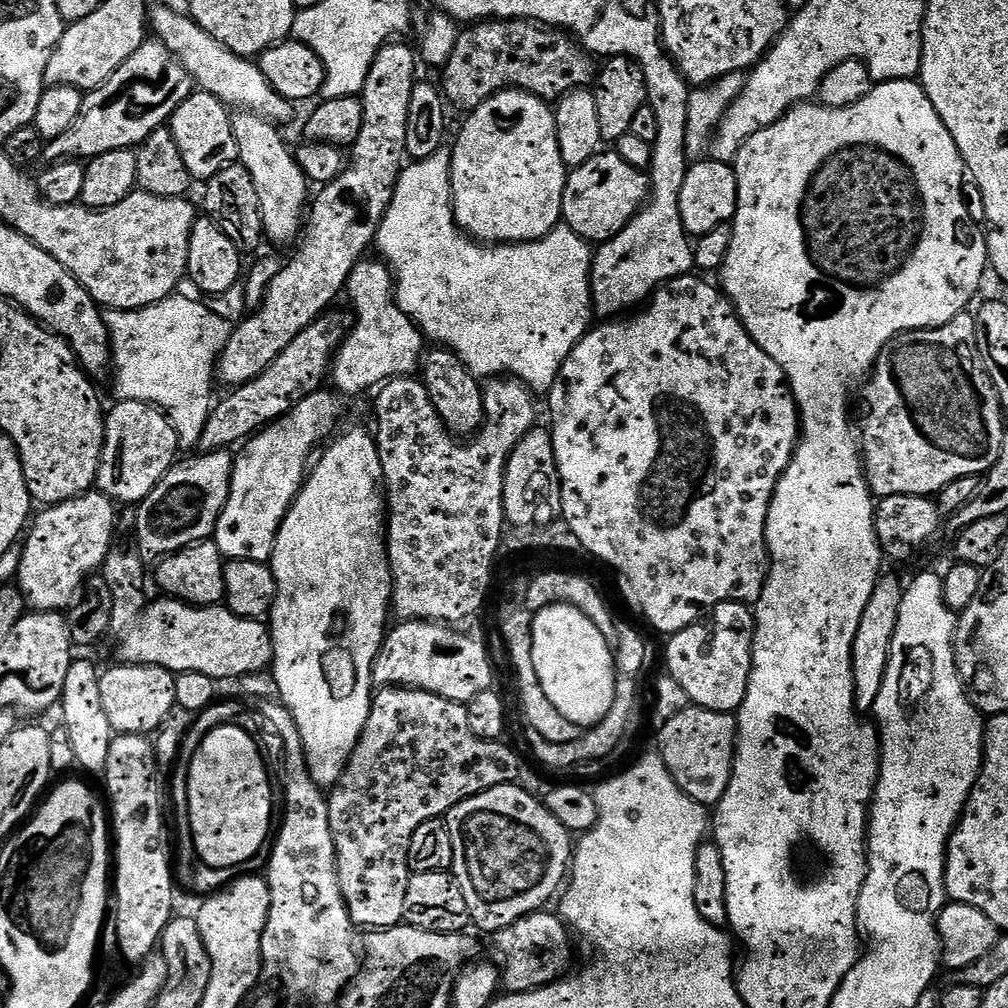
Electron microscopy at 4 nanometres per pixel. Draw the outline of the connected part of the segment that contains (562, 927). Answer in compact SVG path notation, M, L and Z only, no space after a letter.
M548 911L532 912L529 916L523 916L518 922L491 933L492 961L490 964L498 973L499 987L505 993L533 992L536 988L544 988L547 984L555 983L569 971L567 970L568 959L572 956L572 940L568 937L570 929L555 911L552 911L553 913Z

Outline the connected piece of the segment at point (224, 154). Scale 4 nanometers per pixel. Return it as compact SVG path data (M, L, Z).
M199 90L193 91L192 96L186 98L186 102L182 102L182 106L178 106L178 110L174 110L170 127L174 134L174 142L178 142L178 151L182 153L182 159L186 162L186 170L190 170L193 181L212 180L214 174L218 174L218 170L226 170L226 166L237 163L240 159L238 142L234 138L232 129L232 116L226 105L218 98L214 98L214 94Z

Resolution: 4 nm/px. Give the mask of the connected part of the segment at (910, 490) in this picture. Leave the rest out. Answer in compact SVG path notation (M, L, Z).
M961 314L937 328L896 336L878 354L863 388L864 413L860 416L860 428L858 424L858 443L862 449L864 476L873 497L932 498L958 478L983 477L998 462L1006 438L1006 412L1000 407L1000 399L980 357L975 315Z

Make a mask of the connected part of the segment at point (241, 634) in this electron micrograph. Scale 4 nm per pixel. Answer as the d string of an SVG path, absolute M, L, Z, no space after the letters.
M171 598L154 599L147 605L140 620L119 641L119 659L126 664L149 664L168 668L177 674L201 672L217 682L236 682L244 675L265 671L272 663L272 634L263 619L251 620L234 614L227 606L197 606Z

